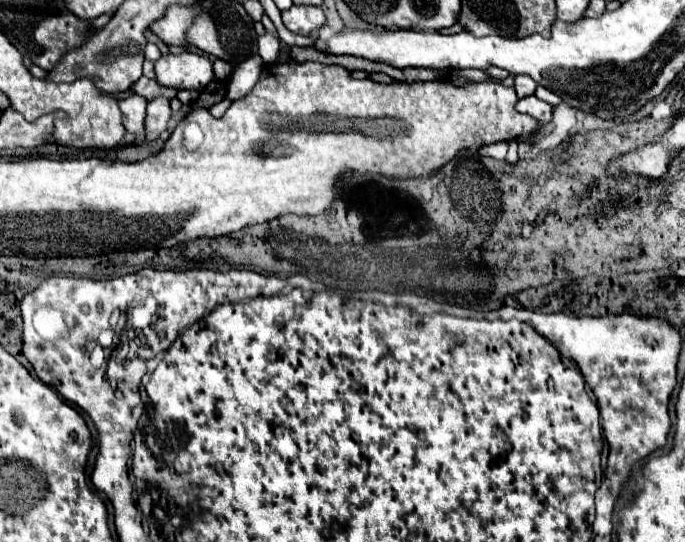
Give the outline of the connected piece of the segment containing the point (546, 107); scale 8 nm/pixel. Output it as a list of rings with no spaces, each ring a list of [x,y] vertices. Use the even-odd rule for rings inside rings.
[[[527,96],[527,98],[521,98],[517,102],[517,112],[525,112],[525,114],[531,114],[533,118],[537,118],[539,122],[547,124],[551,120],[551,112],[553,112],[553,106],[539,100],[537,96]]]

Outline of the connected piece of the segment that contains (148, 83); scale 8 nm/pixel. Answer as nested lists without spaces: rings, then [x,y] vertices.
[[[141,76],[141,78],[137,80],[137,84],[133,84],[131,90],[133,90],[135,94],[143,96],[147,102],[151,102],[151,100],[157,98],[157,96],[165,96],[165,98],[169,98],[169,100],[171,100],[171,96],[173,96],[173,98],[177,96],[177,90],[175,90],[175,88],[165,88],[165,86],[157,84],[155,80],[145,78],[145,76]]]

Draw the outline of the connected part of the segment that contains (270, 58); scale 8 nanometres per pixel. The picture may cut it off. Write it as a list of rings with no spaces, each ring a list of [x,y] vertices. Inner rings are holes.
[[[271,34],[259,36],[259,56],[265,64],[275,64],[279,58],[279,40]]]

